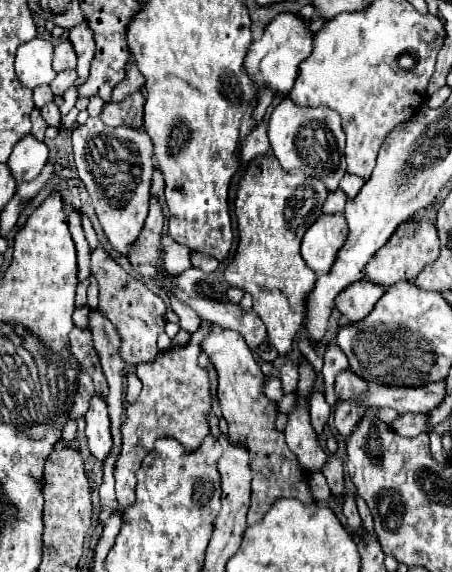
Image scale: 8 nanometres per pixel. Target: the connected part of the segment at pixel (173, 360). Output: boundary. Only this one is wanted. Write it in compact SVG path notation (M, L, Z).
M203 324L195 334L191 334L185 346L173 346L167 352L157 354L153 362L137 366L137 376L143 384L139 398L125 406L125 420L121 424L121 452L115 462L115 492L121 508L129 508L135 502L135 472L139 470L143 458L153 448L153 442L163 436L173 436L183 444L185 450L193 452L203 438L209 434L207 412L211 410L209 378L207 370L199 368L199 342L211 324Z

